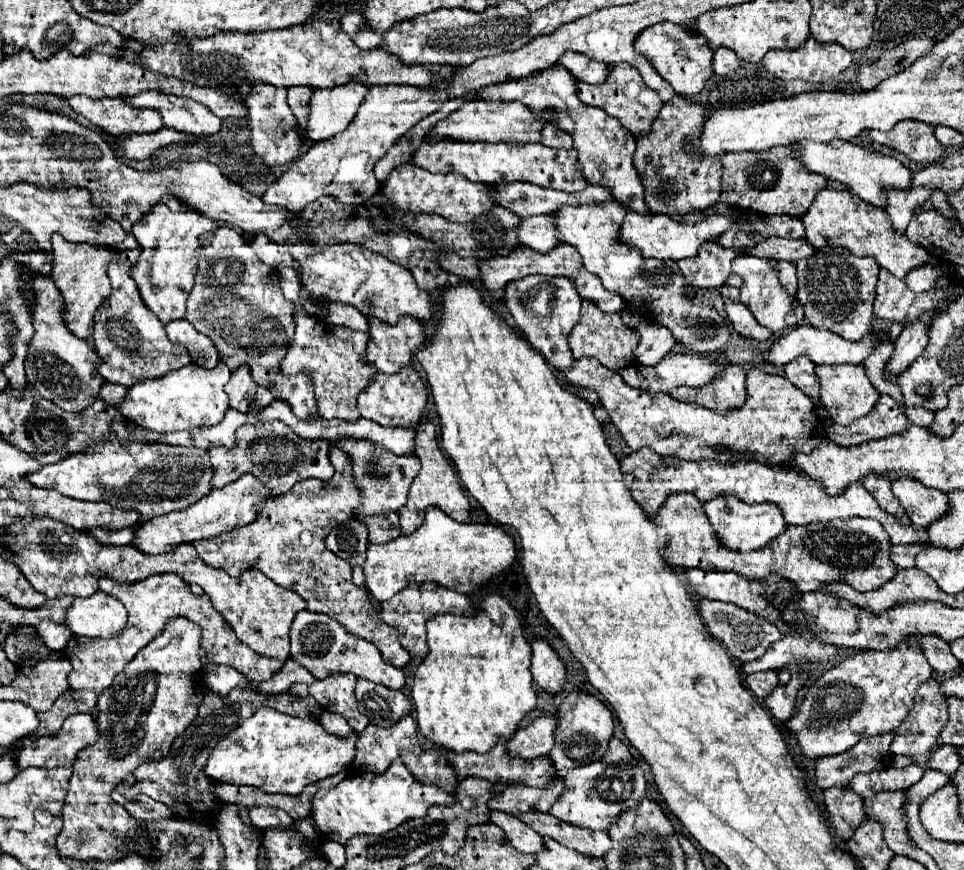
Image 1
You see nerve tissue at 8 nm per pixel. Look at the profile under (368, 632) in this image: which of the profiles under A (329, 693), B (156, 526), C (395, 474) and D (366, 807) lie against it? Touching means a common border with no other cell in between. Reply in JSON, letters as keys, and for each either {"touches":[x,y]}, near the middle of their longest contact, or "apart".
{"A":"apart","B":{"touches":[235,528]},"C":{"touches":[344,452]},"D":"apart"}

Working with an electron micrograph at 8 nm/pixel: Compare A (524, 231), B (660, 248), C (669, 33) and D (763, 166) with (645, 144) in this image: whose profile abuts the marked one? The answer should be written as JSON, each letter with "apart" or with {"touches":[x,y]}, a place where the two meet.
{"A":"apart","B":{"touches":[662,214]},"C":{"touches":[683,95]},"D":{"touches":[721,176]}}

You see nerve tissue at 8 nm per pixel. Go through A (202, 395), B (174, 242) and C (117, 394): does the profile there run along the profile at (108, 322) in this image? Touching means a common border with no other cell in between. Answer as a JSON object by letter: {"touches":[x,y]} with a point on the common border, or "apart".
{"A":{"touches":[158,377]},"B":{"touches":[142,299]},"C":{"touches":[117,383]}}

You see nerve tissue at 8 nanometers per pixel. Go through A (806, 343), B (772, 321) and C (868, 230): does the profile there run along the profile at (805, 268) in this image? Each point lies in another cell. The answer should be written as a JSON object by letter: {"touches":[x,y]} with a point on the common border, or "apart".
{"A":{"touches":[837,334]},"B":{"touches":[803,307]},"C":{"touches":[852,253]}}

